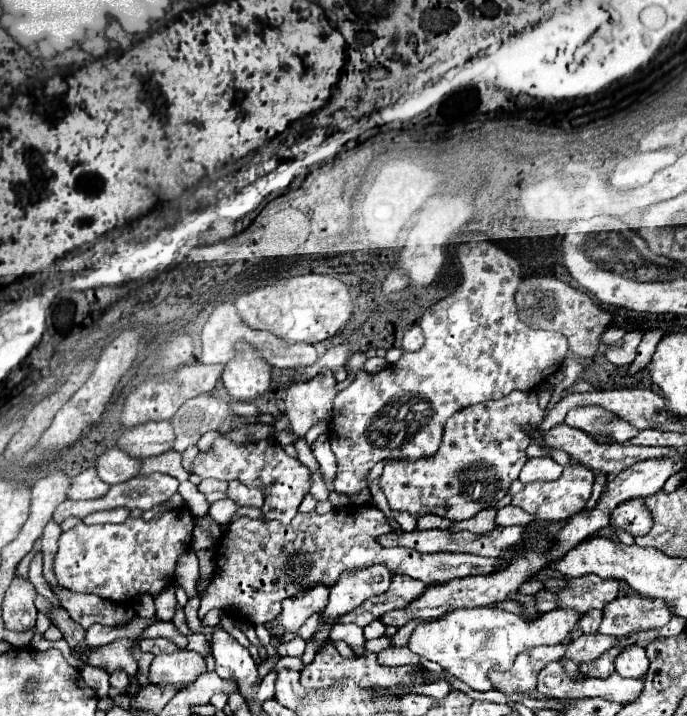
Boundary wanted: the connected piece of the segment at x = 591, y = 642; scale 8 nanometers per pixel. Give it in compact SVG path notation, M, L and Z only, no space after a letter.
M582 634L576 640L568 642L564 660L572 662L592 662L600 654L604 654L608 648L612 648L618 642L618 638L604 638L602 634Z

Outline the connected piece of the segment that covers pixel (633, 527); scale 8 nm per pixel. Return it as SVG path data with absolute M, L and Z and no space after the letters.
M634 498L616 506L616 510L612 512L612 528L624 530L632 536L648 534L648 530L652 528L652 514L648 512L644 500Z

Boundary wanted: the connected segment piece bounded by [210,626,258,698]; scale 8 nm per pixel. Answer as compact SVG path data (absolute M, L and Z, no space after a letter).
M220 626L214 630L212 638L212 656L216 660L216 674L224 680L236 680L238 682L238 690L244 698L254 698L254 694L258 692L258 672L256 672L256 664L250 656L250 652L240 646L234 636L230 636L226 630L222 630Z

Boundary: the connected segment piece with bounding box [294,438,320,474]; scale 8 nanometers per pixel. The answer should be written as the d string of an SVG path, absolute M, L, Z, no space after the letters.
M304 438L298 439L294 443L294 447L298 453L298 459L312 472L316 471L320 474L320 467L314 458L309 445Z

